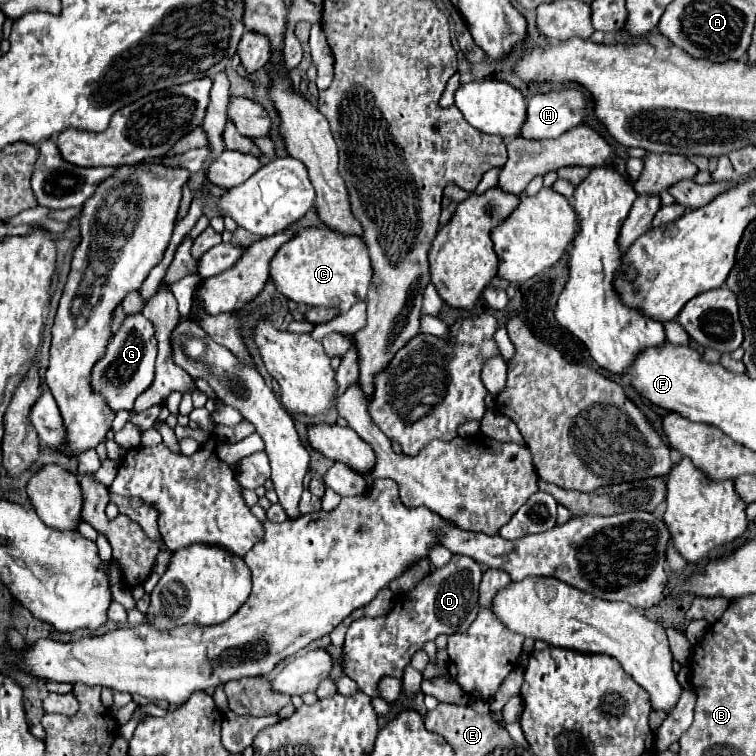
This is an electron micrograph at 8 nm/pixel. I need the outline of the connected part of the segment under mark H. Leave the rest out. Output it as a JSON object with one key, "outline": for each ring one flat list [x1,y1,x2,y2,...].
{"outline":[[579,89,533,95,527,103,527,119,519,131,519,137,529,141,555,139,583,121,585,107,587,97]]}

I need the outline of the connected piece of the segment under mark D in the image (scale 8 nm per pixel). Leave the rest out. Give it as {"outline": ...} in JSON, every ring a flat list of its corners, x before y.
{"outline":[[453,555,451,561,429,573,407,591,401,599,397,597,393,609,381,617,355,619,345,635,339,665,347,677,369,697,379,697,377,685,383,677,401,677,403,669,411,663,411,657,425,647,427,641,435,641,439,635,453,635,469,629,479,613,477,593,483,567,471,557]]}

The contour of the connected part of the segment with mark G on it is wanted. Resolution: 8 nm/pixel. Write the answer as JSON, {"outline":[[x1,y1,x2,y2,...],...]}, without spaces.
{"outline":[[141,313,129,315,123,327,117,331,117,335,111,337,105,357,93,367,93,389,107,399,109,407,115,413,121,409,133,411,135,399,145,389,149,389,149,385,155,379,155,357,157,357,157,339,153,325,145,321]]}

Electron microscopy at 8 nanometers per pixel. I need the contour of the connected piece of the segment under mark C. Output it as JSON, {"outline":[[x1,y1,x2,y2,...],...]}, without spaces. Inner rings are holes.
{"outline":[[303,227,293,235,293,239,283,243,271,259,269,279,281,295,295,303,305,303,309,307,337,307,343,313,357,301,365,301,371,287,371,261,367,245,357,237,343,237,327,227]]}

